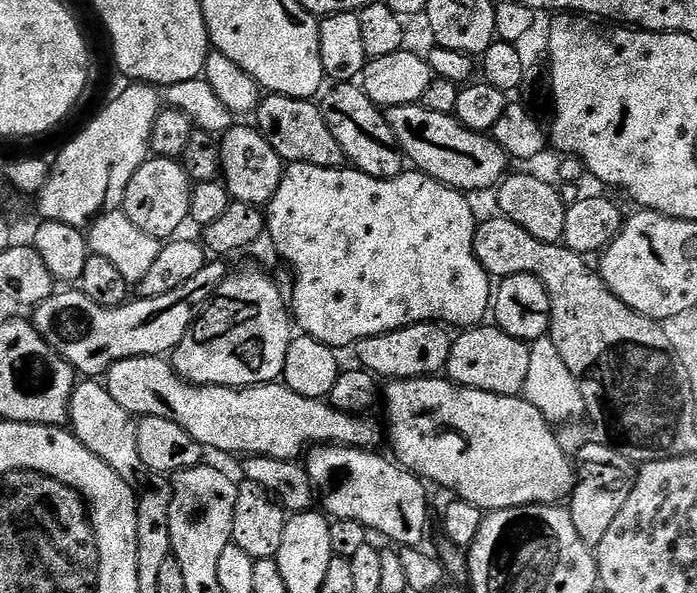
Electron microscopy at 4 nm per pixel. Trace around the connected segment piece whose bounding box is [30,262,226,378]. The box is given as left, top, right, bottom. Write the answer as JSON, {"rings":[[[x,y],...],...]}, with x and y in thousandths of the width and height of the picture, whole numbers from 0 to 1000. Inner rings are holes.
{"rings":[[[294,444],[293,452],[284,455],[278,469],[273,469],[273,476],[261,476],[261,482],[255,482],[255,489],[244,489],[244,496],[189,503],[168,519],[152,519],[142,514],[116,489],[82,489],[72,503],[66,503],[66,509],[53,516],[44,528],[43,538],[55,556],[55,563],[60,563],[63,575],[102,621],[109,622],[116,636],[143,637],[154,629],[158,617],[164,617],[164,610],[175,610],[181,604],[198,604],[199,600],[240,602],[251,594],[270,555],[281,541],[281,535],[287,531],[293,514],[308,499],[310,491],[316,487],[316,477],[324,470],[324,457],[321,459],[316,445],[320,444]]]}

